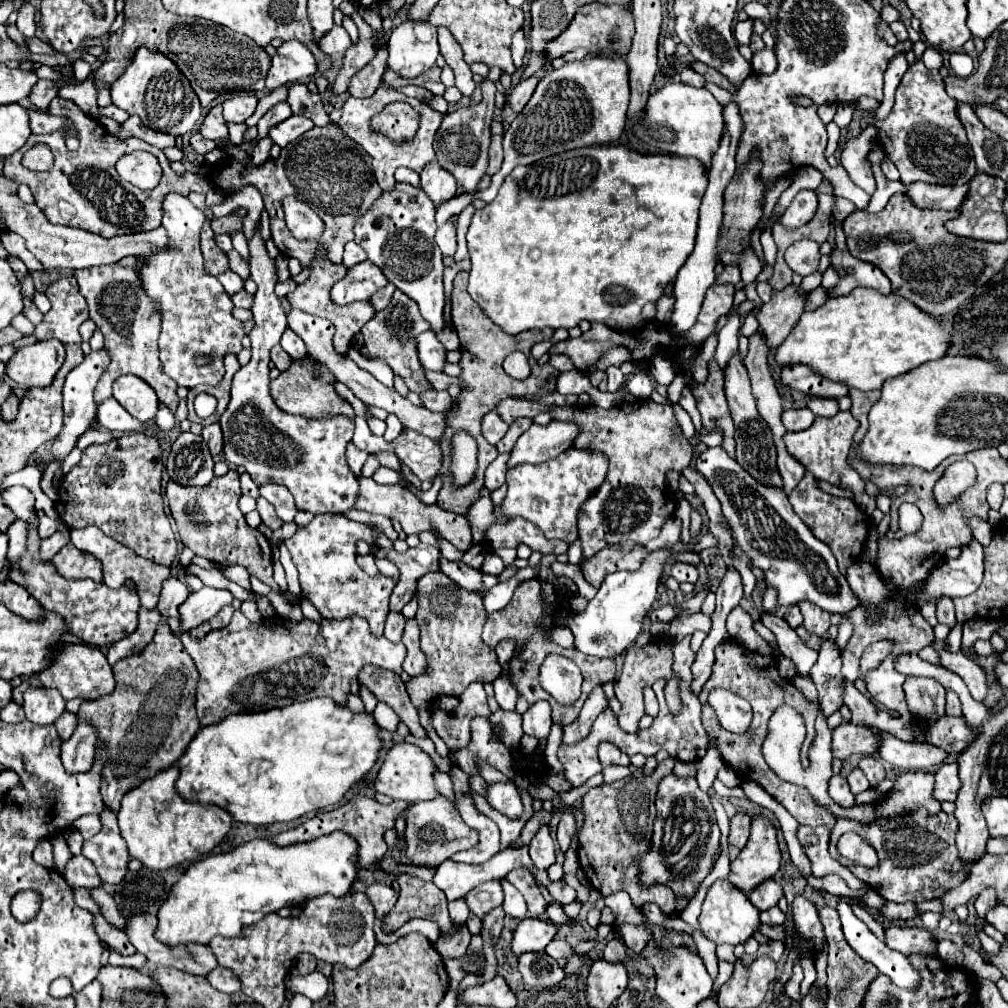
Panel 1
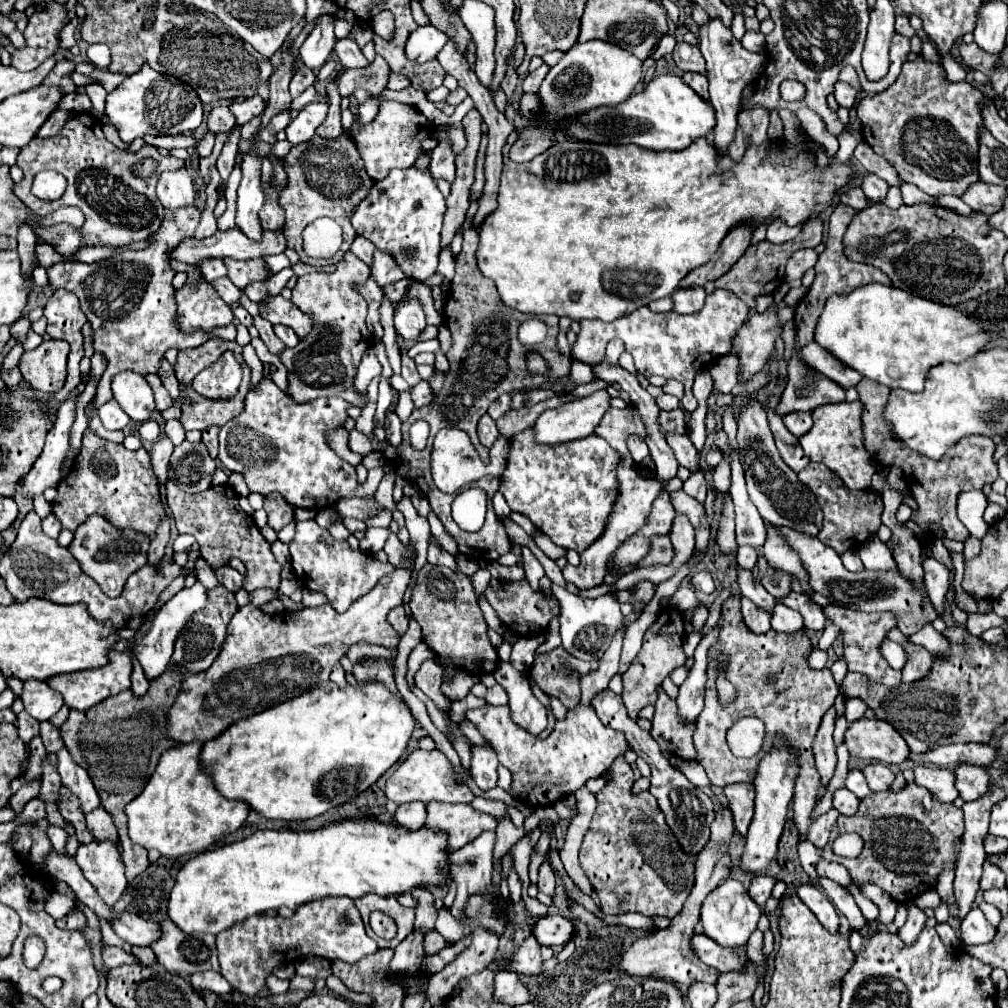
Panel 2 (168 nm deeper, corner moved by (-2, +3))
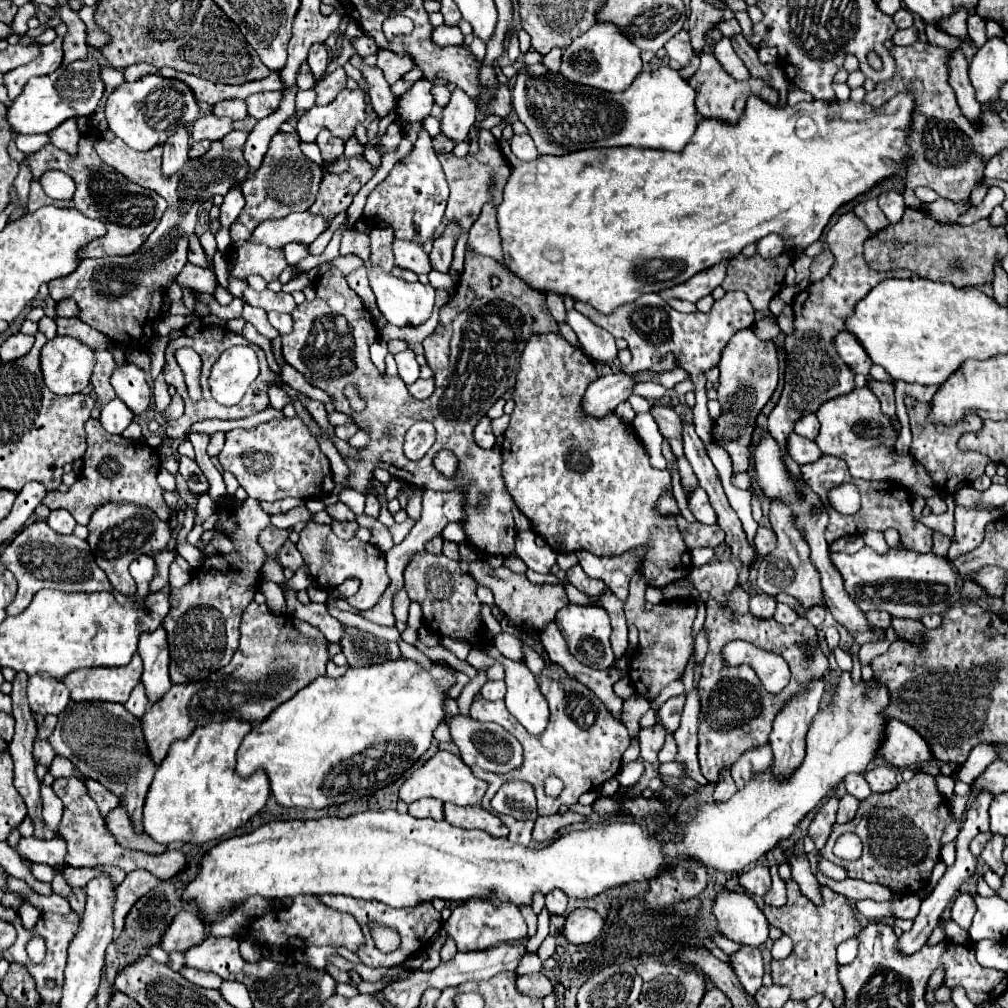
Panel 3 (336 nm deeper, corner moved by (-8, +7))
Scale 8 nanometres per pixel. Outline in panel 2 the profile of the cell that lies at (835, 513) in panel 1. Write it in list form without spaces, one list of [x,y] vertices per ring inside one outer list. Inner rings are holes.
[[[810,463],[804,471],[798,473],[798,479],[816,495],[818,505],[824,513],[822,529],[818,533],[818,539],[826,545],[830,545],[836,553],[846,553],[860,543],[864,543],[868,537],[876,533],[880,527],[880,515],[882,515],[882,497],[872,491],[850,491],[836,473],[832,473],[824,463]]]

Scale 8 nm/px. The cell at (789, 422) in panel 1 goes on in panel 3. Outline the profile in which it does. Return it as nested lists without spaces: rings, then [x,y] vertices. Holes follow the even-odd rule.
[[[816,415],[802,417],[800,421],[796,421],[796,427],[794,427],[794,433],[802,435],[806,439],[816,439],[818,437],[818,431],[820,431],[820,423],[818,423]]]

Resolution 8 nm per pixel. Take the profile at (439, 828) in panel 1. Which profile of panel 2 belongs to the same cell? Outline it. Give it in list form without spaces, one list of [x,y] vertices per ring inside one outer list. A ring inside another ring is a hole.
[[[430,801],[426,803],[426,821],[424,827],[442,831],[448,835],[450,851],[464,847],[466,843],[474,841],[482,831],[494,831],[496,819],[488,813],[480,813],[470,805],[450,805]]]

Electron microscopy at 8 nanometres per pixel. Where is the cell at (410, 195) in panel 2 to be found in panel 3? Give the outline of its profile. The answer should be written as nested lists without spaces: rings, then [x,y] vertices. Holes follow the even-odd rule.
[[[422,127],[416,143],[412,145],[412,151],[404,159],[400,159],[392,167],[388,177],[368,195],[364,217],[368,217],[368,223],[374,227],[392,225],[398,239],[410,239],[422,245],[426,239],[434,237],[434,229],[442,221],[446,201],[448,181],[432,147],[432,137]]]

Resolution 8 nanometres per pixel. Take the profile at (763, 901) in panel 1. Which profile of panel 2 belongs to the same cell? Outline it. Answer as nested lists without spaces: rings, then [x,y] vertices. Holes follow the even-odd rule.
[[[756,875],[756,877],[752,879],[752,883],[750,883],[748,893],[750,893],[750,897],[752,897],[760,907],[764,907],[766,901],[768,901],[768,897],[772,895],[774,885],[776,885],[776,879],[774,879],[774,877],[770,877],[770,875]]]

